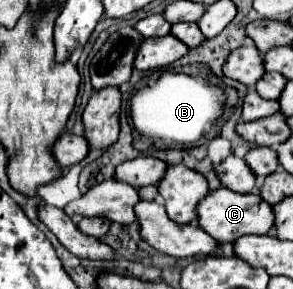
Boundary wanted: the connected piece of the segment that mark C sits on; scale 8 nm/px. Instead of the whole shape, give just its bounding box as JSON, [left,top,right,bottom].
[198,187,276,243]

